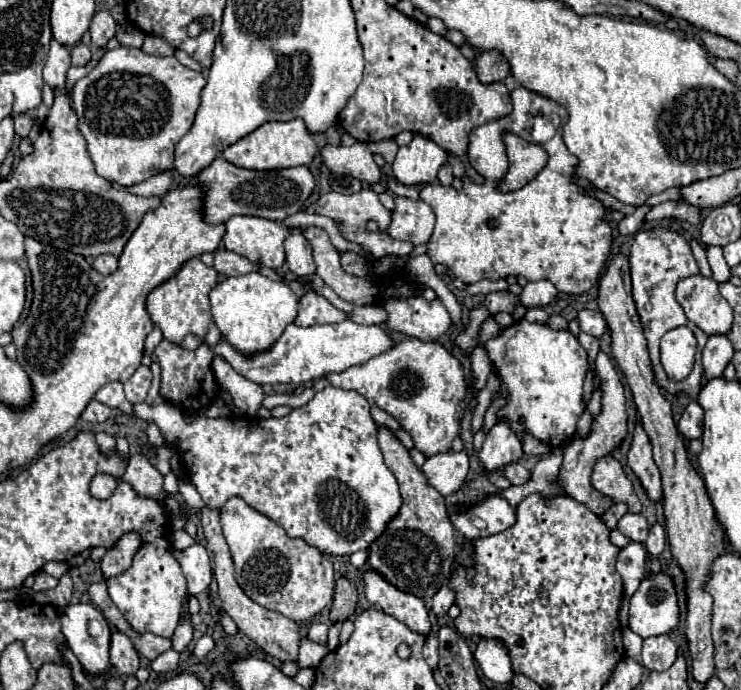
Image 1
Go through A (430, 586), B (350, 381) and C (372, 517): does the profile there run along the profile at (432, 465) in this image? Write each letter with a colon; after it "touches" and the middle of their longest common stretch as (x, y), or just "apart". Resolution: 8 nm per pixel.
A: touches (430, 483)
B: touches (438, 453)
C: apart

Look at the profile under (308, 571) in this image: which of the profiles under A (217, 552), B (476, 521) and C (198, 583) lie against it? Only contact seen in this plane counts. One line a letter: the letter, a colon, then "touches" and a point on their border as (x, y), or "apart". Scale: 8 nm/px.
A: touches (238, 582)
B: apart
C: apart

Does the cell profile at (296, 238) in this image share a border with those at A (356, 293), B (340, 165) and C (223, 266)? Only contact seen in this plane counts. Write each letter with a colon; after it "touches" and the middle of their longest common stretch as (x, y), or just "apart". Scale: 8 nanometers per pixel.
A: touches (310, 249)
B: apart
C: apart

